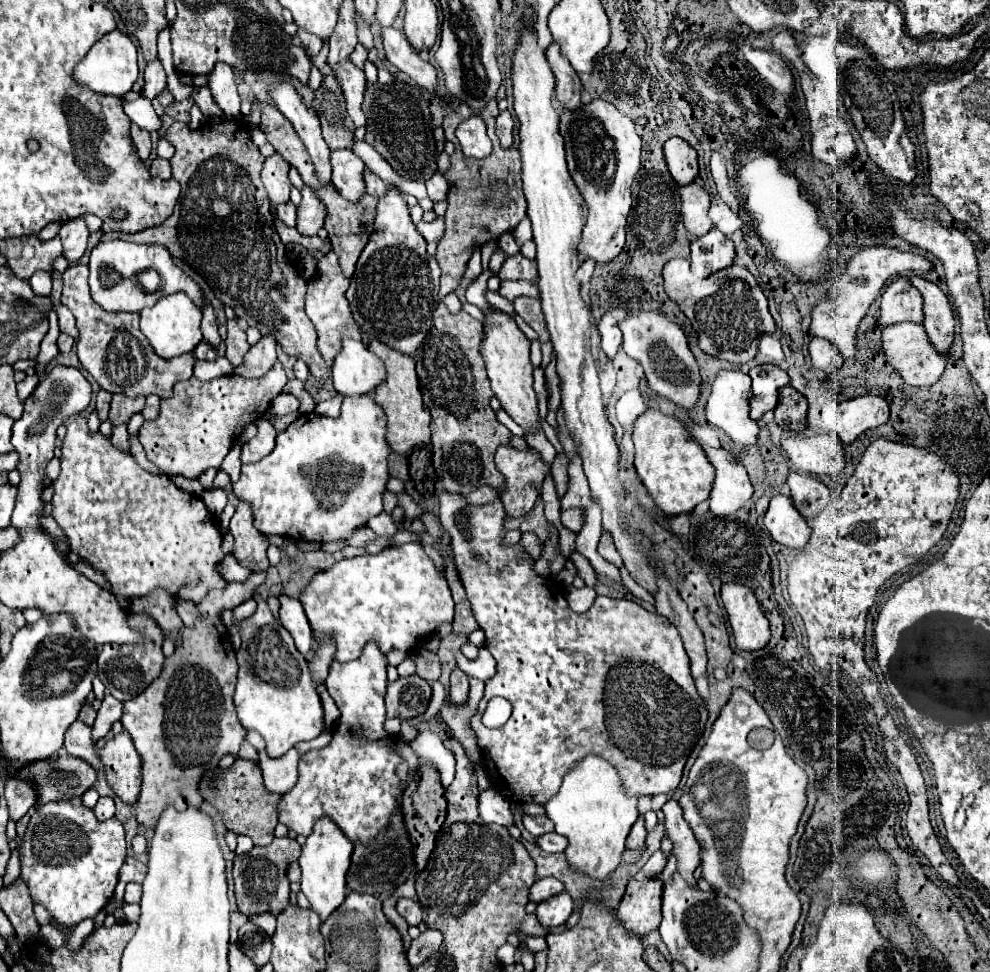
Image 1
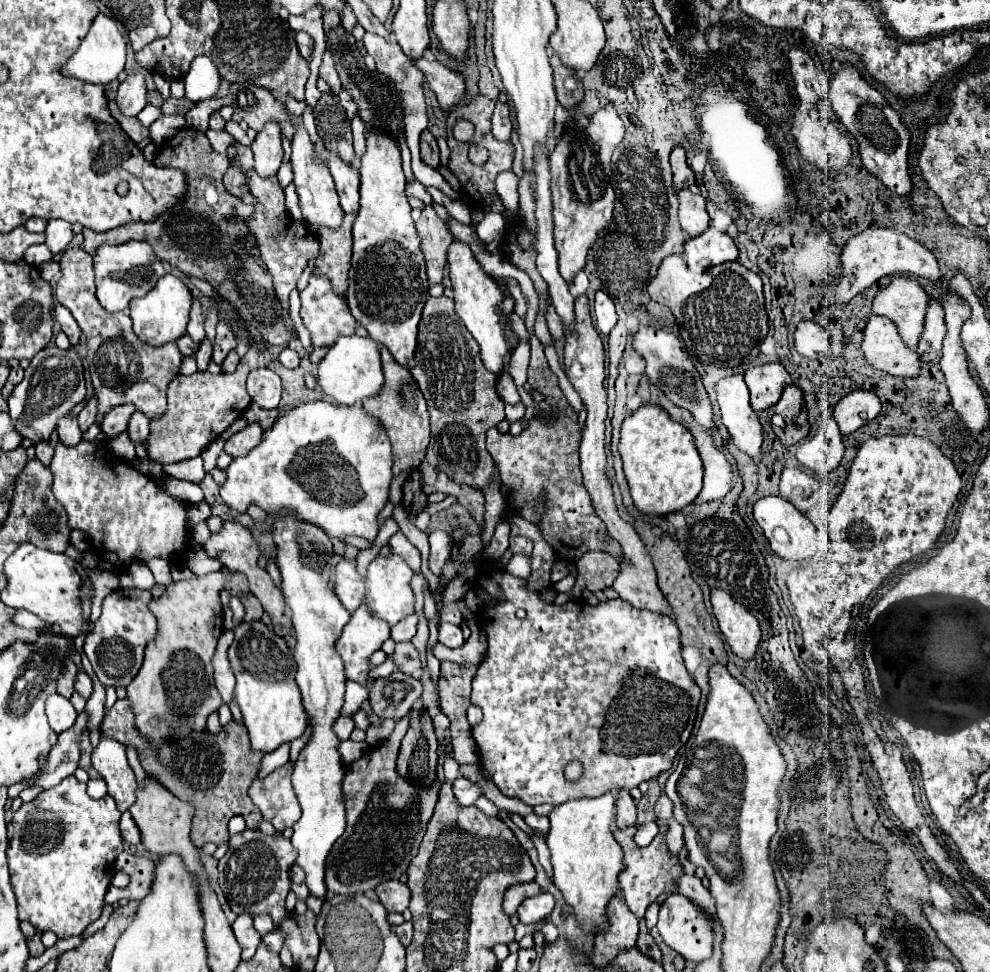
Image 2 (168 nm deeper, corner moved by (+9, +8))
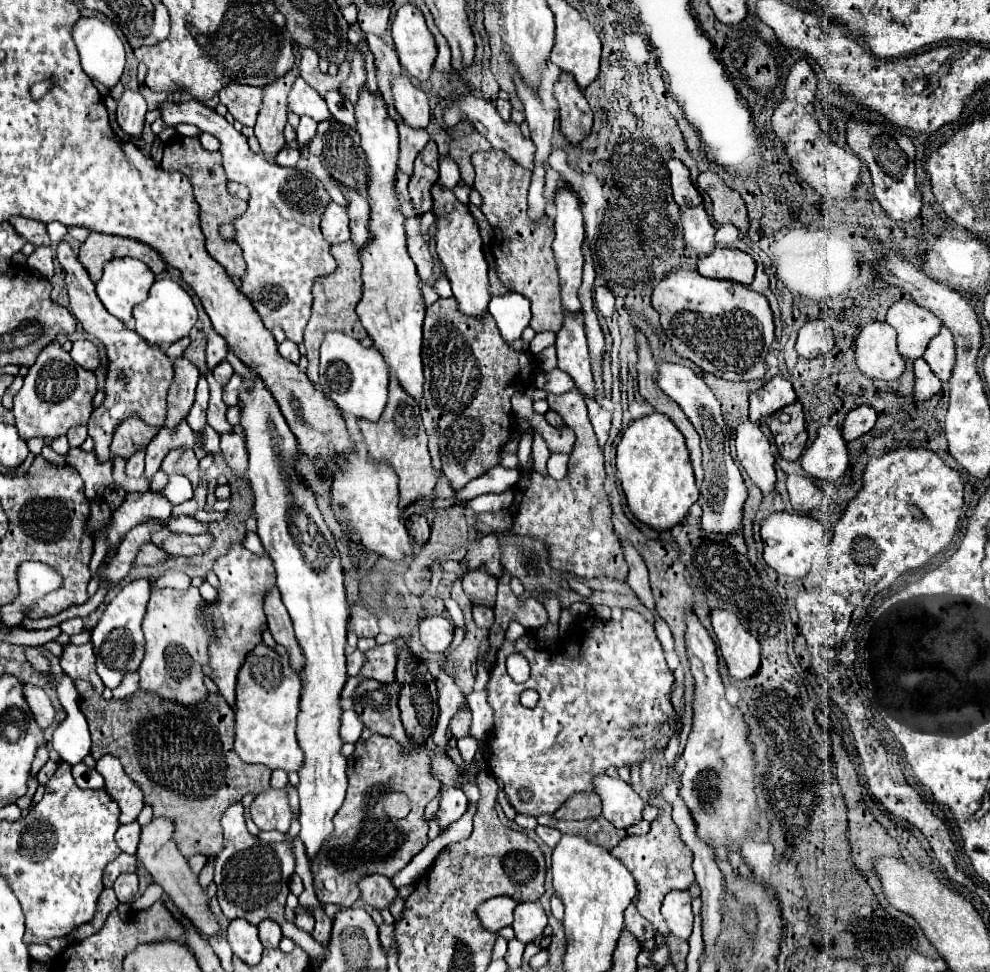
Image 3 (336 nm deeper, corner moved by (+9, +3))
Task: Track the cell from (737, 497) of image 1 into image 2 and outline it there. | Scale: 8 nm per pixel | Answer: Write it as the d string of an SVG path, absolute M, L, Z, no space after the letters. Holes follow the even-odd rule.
M656 390L656 394L658 394L658 404L670 414L670 418L680 422L694 438L696 450L704 466L704 482L702 482L702 492L698 494L698 498L702 502L724 498L732 490L732 474L730 474L730 464L726 456L714 448L712 434L706 428L700 428L700 424L696 424L696 420L692 418L688 410L672 404L660 390Z

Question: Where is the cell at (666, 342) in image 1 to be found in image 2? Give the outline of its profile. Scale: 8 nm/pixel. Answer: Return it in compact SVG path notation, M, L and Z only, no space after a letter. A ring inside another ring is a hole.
M642 326L638 330L638 334L634 336L634 350L646 360L646 374L648 380L658 386L668 400L672 400L676 406L686 408L694 420L698 424L702 424L708 430L716 430L716 422L714 422L714 412L712 412L712 402L706 394L706 388L700 380L700 374L694 368L694 362L690 360L688 352L682 350L682 342L670 332L670 330L662 330L662 328L646 328Z

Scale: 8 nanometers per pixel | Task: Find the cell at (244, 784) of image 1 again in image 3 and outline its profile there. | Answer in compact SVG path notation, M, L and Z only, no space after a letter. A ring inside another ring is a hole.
M76 681L76 689L92 733L92 757L100 759L112 753L122 761L126 773L142 789L144 801L152 805L154 815L166 815L176 821L174 839L184 857L196 853L216 857L224 849L220 825L224 809L246 793L268 789L272 773L266 765L244 763L236 755L236 717L232 707L212 693L208 693L202 709L194 709L174 701L160 701L148 693L108 701L96 695L86 681Z

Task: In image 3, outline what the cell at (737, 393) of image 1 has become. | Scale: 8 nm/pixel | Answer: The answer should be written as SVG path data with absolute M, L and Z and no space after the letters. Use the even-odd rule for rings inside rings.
M738 417L736 427L736 457L762 493L770 493L774 489L776 473L770 441L756 423L742 417Z

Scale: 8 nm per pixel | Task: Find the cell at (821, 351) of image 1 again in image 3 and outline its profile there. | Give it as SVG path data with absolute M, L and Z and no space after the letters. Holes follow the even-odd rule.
M822 319L808 321L800 329L800 333L798 333L796 351L804 359L812 359L812 357L818 357L818 355L826 355L832 347L834 347L832 329Z

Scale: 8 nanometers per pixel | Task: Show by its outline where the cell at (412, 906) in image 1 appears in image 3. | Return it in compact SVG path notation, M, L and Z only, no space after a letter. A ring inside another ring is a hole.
M370 875L360 881L362 901L372 905L374 909L390 909L390 905L398 897L398 889L392 885L392 881L384 875Z

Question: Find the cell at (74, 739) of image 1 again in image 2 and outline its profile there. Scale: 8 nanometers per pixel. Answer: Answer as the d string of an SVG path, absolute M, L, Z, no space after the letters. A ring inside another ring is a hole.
M50 694L48 700L46 700L46 716L48 716L50 728L56 734L60 734L60 732L68 730L70 726L74 726L78 714L76 714L74 706L66 698L62 698L58 694Z

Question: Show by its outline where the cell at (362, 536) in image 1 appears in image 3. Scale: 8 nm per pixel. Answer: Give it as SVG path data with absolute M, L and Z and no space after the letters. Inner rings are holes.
M390 373L390 385L388 385L388 405L380 417L380 421L358 421L360 431L364 435L366 447L370 457L378 461L388 461L396 475L400 477L398 483L399 503L398 507L404 509L410 503L414 503L418 497L428 497L436 485L436 471L432 469L432 459L428 455L428 435L422 425L420 405L400 389L400 383L396 381L396 375Z

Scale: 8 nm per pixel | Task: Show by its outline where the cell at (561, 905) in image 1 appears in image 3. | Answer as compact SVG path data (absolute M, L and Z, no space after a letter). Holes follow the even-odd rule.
M534 901L534 903L520 903L514 909L514 931L516 931L516 939L520 939L522 943L530 943L534 939L538 939L544 931L548 923L548 917L544 913L544 907Z

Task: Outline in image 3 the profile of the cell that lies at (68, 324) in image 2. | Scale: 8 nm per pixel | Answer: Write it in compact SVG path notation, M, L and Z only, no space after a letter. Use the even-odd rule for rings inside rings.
M78 339L74 341L72 345L72 351L70 351L70 357L84 369L90 369L94 371L98 367L98 349L92 341L86 341L86 339Z

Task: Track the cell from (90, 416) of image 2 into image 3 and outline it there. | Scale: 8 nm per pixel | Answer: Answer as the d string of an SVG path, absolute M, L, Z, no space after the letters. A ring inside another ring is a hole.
M78 425L78 427L72 427L68 433L66 433L68 441L70 441L70 447L80 447L84 443L84 439L88 437L88 425Z

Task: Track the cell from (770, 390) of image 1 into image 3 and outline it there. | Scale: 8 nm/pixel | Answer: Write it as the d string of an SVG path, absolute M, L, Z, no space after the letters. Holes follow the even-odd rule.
M780 375L766 381L760 389L750 393L750 419L760 421L762 417L770 417L778 409L796 401L796 393L792 383Z

